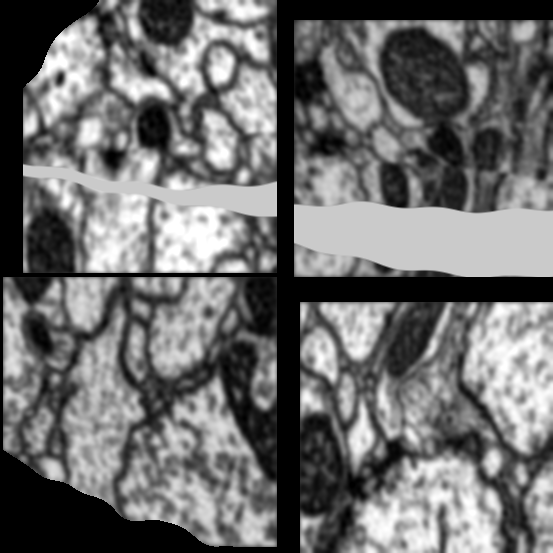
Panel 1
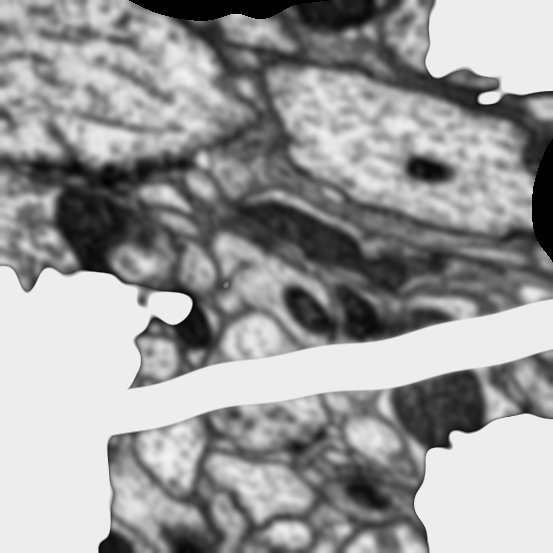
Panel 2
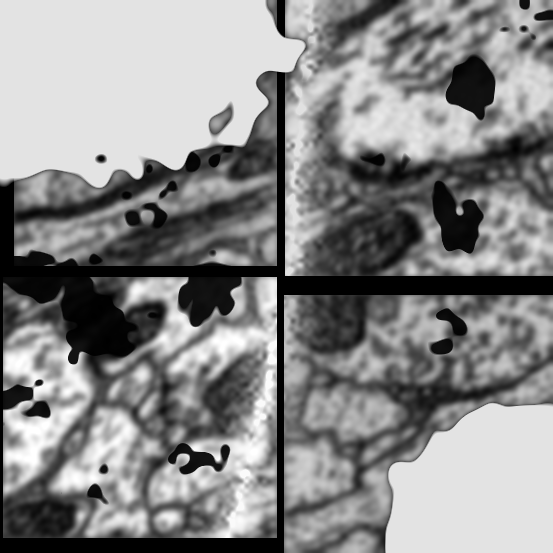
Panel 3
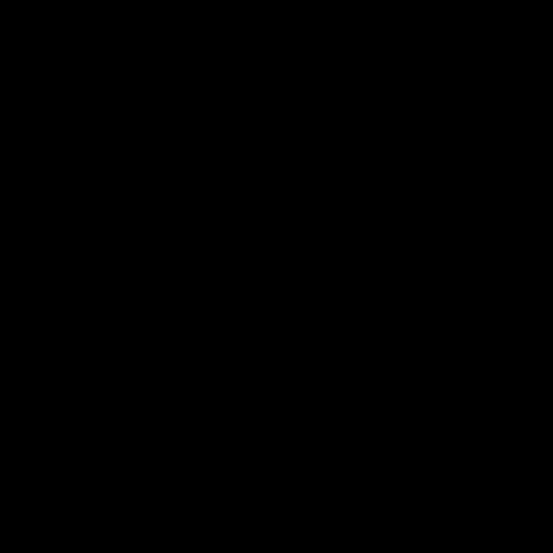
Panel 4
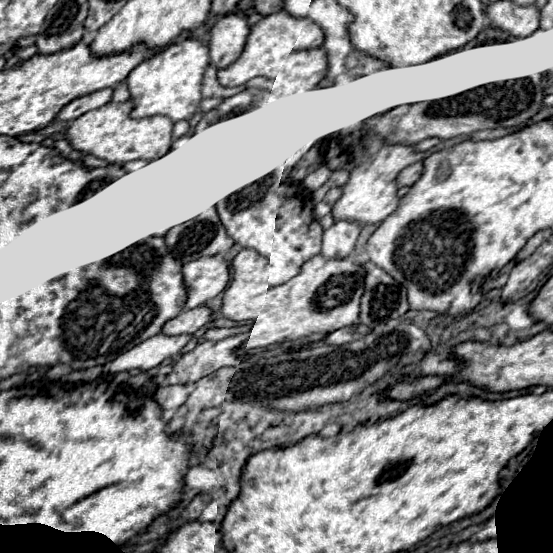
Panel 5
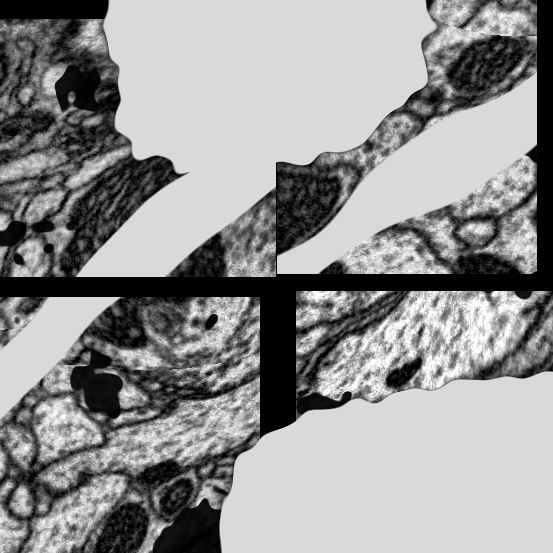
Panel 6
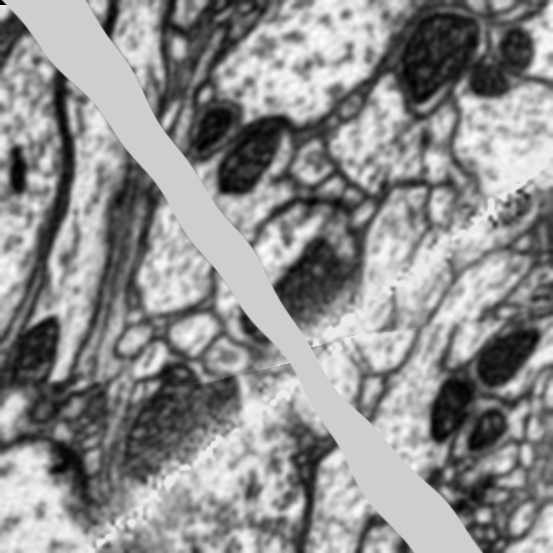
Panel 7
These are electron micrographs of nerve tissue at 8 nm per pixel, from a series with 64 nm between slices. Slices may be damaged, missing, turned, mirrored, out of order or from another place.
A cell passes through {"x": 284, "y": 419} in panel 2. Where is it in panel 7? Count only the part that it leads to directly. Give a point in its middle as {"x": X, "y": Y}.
{"x": 304, "y": 266}

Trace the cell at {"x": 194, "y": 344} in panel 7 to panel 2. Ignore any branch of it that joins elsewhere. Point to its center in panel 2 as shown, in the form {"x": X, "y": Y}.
{"x": 196, "y": 270}

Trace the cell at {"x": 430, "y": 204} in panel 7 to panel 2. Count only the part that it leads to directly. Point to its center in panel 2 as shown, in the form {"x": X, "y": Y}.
{"x": 288, "y": 534}

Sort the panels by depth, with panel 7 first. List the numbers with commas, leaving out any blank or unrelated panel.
7, 3, 6, 5, 1, 2

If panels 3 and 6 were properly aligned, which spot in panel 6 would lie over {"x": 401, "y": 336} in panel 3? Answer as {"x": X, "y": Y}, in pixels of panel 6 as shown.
{"x": 181, "y": 350}

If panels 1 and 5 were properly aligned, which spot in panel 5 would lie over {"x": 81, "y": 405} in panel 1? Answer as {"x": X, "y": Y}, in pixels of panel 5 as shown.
{"x": 5, "y": 89}

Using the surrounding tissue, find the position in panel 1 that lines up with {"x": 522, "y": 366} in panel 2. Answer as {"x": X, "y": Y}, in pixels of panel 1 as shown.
{"x": 494, "y": 35}

